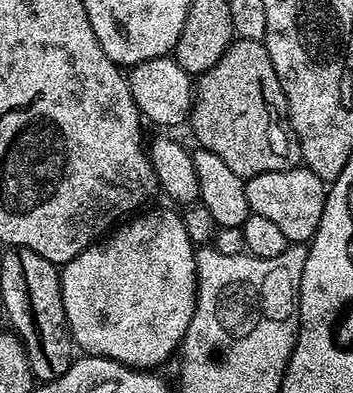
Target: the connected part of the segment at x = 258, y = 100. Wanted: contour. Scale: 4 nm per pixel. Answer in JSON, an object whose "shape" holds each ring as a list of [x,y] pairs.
{"shape":[[[235,38],[220,61],[216,61],[216,65],[212,65],[212,69],[203,75],[197,76],[188,127],[194,130],[198,138],[197,146],[201,150],[216,153],[216,157],[221,157],[228,164],[228,169],[232,169],[232,173],[241,179],[283,171],[302,163],[302,154],[292,138],[286,94],[280,85],[280,77],[276,77],[276,69],[272,69],[272,57],[268,57],[268,49],[263,41]]]}

